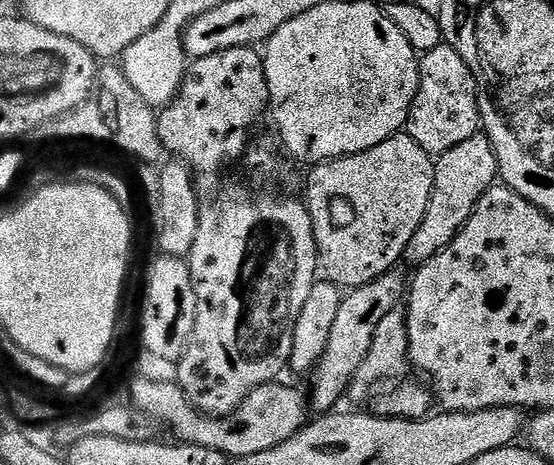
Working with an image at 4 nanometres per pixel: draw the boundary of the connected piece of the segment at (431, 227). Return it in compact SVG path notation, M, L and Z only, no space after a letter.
M483 132L474 134L458 147L450 147L450 151L439 154L435 158L436 174L434 187L430 195L430 203L426 207L426 215L408 244L406 261L412 267L425 265L434 255L438 255L462 231L462 227L470 219L477 203L486 195L486 191L497 184L500 168L494 155L494 147Z

